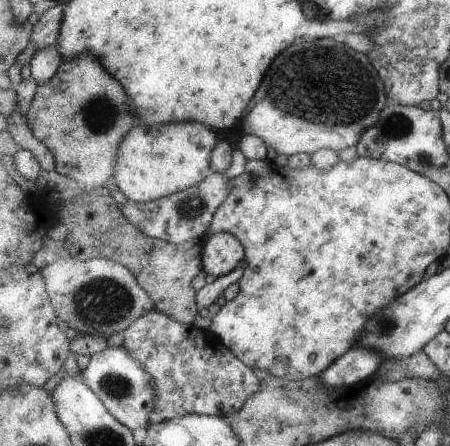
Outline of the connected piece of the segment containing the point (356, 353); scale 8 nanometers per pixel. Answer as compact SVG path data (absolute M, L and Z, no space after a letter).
M354 346L328 367L320 378L329 387L352 386L376 374L381 364L382 358L377 351Z

